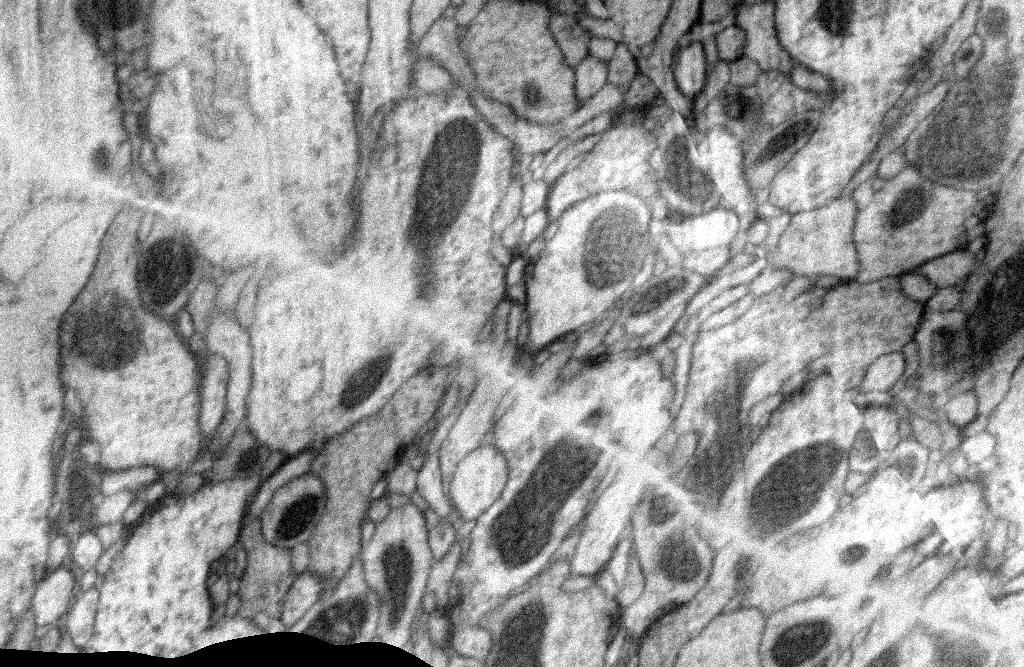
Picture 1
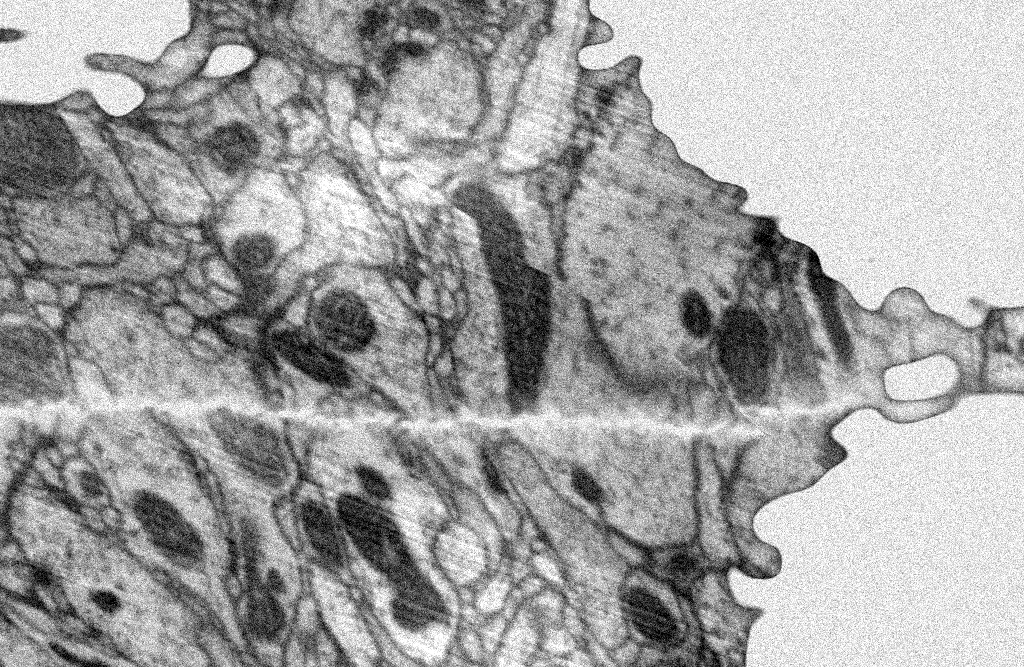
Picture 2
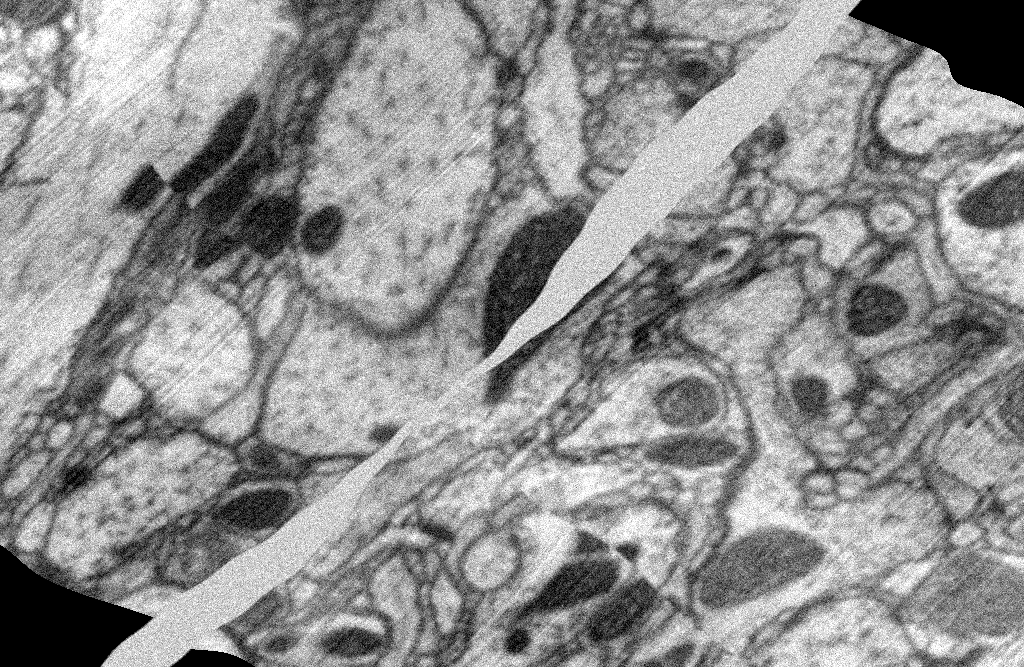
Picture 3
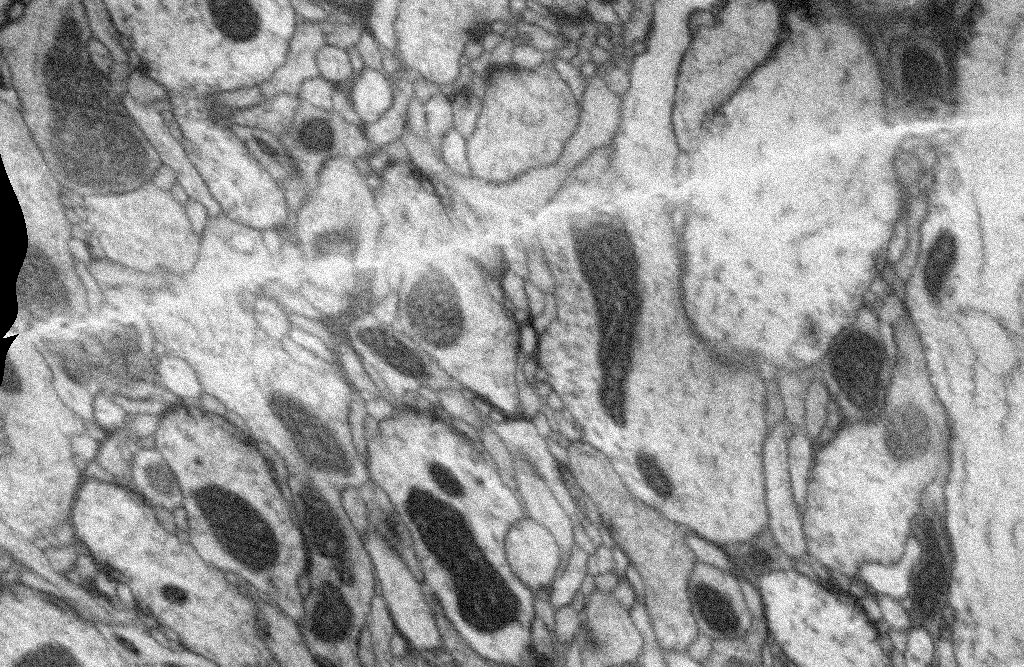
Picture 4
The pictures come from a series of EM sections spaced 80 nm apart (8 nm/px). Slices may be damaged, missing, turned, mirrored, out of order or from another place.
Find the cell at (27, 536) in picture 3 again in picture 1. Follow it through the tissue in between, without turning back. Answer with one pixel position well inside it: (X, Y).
(80, 625)

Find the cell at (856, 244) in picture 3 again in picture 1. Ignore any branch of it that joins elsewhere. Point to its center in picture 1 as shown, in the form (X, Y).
(689, 72)

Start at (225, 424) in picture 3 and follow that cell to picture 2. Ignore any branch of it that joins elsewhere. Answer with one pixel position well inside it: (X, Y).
(715, 535)

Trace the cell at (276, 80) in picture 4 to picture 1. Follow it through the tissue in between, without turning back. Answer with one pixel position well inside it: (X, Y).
(755, 20)

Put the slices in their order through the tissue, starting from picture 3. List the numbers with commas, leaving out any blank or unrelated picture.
3, 2, 4, 1

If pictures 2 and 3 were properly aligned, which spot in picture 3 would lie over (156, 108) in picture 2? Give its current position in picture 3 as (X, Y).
(961, 302)

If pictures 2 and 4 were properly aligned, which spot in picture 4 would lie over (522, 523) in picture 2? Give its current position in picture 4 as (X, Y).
(593, 521)

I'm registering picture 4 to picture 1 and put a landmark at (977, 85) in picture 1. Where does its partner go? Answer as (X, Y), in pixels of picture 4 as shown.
(86, 88)

